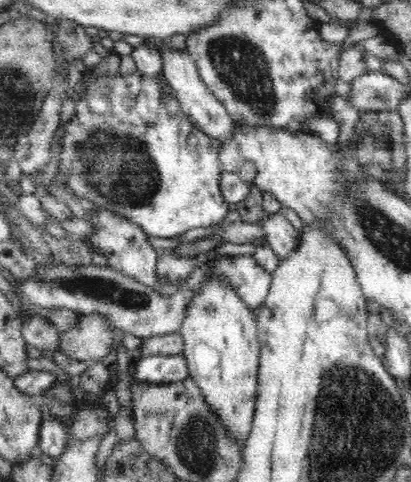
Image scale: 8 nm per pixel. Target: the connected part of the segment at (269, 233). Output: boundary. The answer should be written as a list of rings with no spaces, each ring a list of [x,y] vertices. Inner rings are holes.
[[[282,212],[270,213],[268,219],[260,225],[265,232],[266,244],[272,247],[280,259],[285,259],[297,249],[299,233]]]

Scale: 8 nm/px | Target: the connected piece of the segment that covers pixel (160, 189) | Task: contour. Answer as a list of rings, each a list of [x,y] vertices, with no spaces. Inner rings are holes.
[[[138,71],[132,74],[116,73],[113,75],[98,75],[94,80],[86,81],[86,90],[80,96],[80,100],[76,100],[76,114],[70,118],[62,132],[62,144],[60,144],[60,158],[58,158],[58,176],[66,181],[68,190],[76,198],[82,200],[86,205],[104,208],[110,212],[115,212],[118,216],[131,220],[134,224],[141,226],[148,235],[158,236],[160,238],[172,238],[172,236],[185,233],[191,228],[210,227],[215,223],[219,223],[228,214],[229,202],[222,196],[220,190],[220,176],[222,174],[221,163],[219,162],[219,152],[221,151],[221,143],[218,139],[210,137],[208,133],[198,129],[190,119],[182,111],[182,105],[173,94],[167,94],[163,90],[158,77],[142,76]]]

